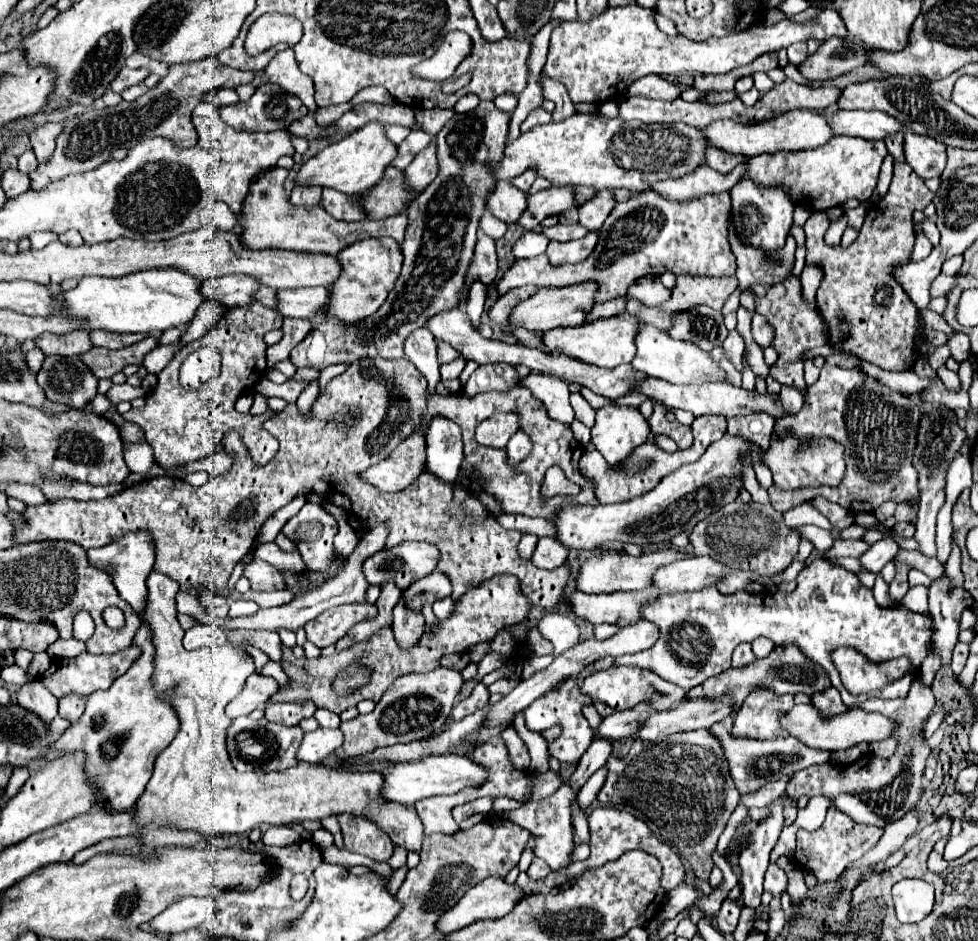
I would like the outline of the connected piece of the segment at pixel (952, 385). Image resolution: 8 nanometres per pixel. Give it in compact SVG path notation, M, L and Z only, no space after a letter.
M945 365L940 366L937 373L948 389L958 389L958 387L960 387L958 374L949 370Z

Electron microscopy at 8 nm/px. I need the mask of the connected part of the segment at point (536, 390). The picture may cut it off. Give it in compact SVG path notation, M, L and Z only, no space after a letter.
M530 373L528 377L520 379L520 385L528 387L534 393L534 397L544 401L550 417L554 417L556 421L564 421L568 425L574 421L570 391L562 379L542 373Z

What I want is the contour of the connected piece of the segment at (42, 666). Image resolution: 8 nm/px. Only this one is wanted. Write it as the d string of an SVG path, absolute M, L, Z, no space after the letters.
M36 653L36 655L32 657L28 669L26 669L28 679L36 679L36 677L40 677L40 675L48 669L48 665L50 665L50 657L48 657L46 653Z

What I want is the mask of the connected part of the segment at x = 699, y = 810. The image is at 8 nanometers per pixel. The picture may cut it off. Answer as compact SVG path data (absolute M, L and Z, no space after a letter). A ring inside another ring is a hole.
M710 729L674 733L660 743L636 739L624 759L612 765L610 757L606 765L610 773L598 801L626 803L640 809L660 827L662 841L692 865L696 877L708 879L714 865L712 853L716 851L716 841L740 801L724 749ZM706 837L712 837L712 841L706 843Z

